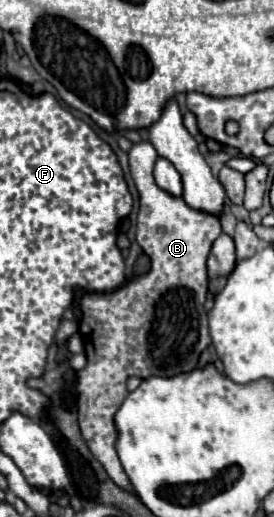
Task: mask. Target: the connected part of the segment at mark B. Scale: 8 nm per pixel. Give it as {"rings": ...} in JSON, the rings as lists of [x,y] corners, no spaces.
{"rings":[[[149,142],[135,144],[129,152],[131,176],[141,202],[137,244],[149,256],[151,270],[109,294],[85,292],[81,296],[79,334],[85,340],[87,366],[79,370],[73,380],[79,394],[81,434],[111,480],[129,492],[133,492],[133,488],[115,452],[117,430],[113,424],[113,416],[125,400],[125,380],[129,376],[173,376],[177,370],[189,372],[197,366],[199,352],[211,344],[207,312],[203,308],[207,298],[205,262],[211,244],[221,234],[217,216],[189,208],[183,198],[173,198],[155,184],[153,156],[157,156],[157,150]]]}

